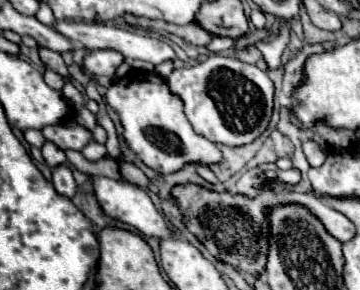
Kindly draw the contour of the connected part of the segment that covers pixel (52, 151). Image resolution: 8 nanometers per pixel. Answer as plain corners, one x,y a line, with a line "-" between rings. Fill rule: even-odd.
45,143
43,145
43,149
41,149
41,153
43,153
43,159
45,159
45,163
53,169
53,167
59,167
59,165
65,165
67,163
67,157
65,157
65,153
59,149
59,147
55,147
53,143

